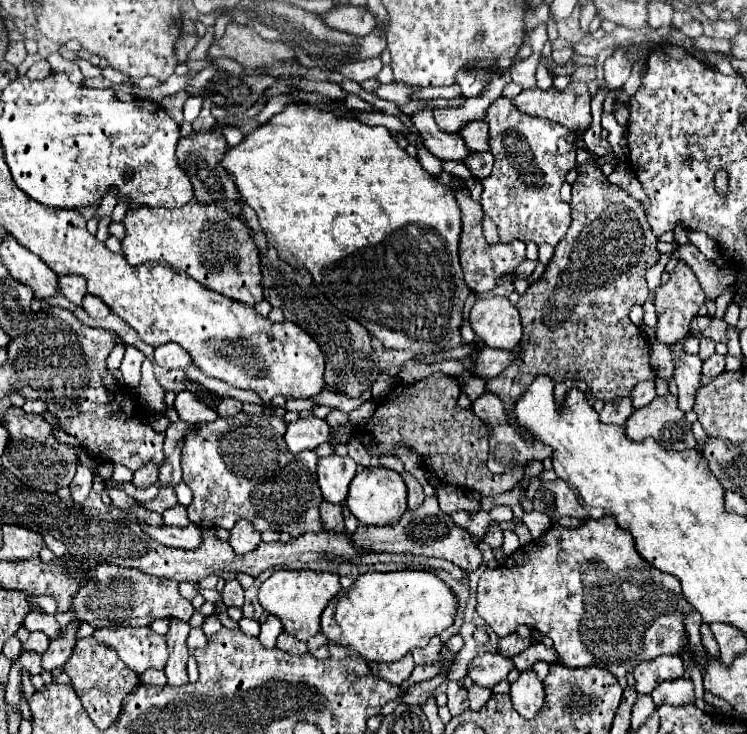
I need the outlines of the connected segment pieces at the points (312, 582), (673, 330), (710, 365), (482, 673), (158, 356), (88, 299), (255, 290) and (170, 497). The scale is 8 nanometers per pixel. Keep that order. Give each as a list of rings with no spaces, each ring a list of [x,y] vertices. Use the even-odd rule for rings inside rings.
[[[276,570],[258,590],[260,606],[276,616],[284,630],[302,642],[320,632],[320,614],[326,604],[338,594],[340,576],[334,572],[314,572],[314,570]]]
[[[680,260],[676,264],[676,268],[672,270],[670,280],[666,284],[662,284],[654,294],[654,306],[656,306],[656,314],[658,314],[656,340],[660,340],[662,344],[668,344],[668,346],[684,340],[690,332],[690,322],[698,316],[698,310],[704,304],[704,300],[706,300],[706,296],[704,296],[704,290],[700,286],[698,278],[690,270],[690,266],[684,260]]]
[[[720,354],[710,356],[710,358],[702,364],[702,374],[704,374],[704,376],[716,378],[720,372],[724,372],[724,356],[720,356]]]
[[[486,652],[476,656],[468,666],[468,678],[484,688],[492,688],[500,680],[506,680],[506,674],[512,670],[512,660],[498,654]]]
[[[168,342],[164,346],[156,346],[154,360],[162,368],[180,368],[180,370],[184,370],[186,366],[192,364],[192,360],[188,360],[188,354],[178,344],[172,344],[172,342]]]
[[[86,294],[86,296],[84,296],[82,308],[84,308],[86,314],[92,316],[92,318],[106,318],[106,316],[110,314],[110,308],[108,308],[98,296],[92,296],[92,294]]]
[[[196,200],[184,208],[140,208],[140,212],[128,212],[124,218],[126,238],[122,250],[130,266],[140,266],[148,260],[160,260],[176,270],[186,272],[202,286],[220,292],[246,306],[262,302],[260,288],[260,258],[248,226],[216,208],[216,204],[202,206]]]
[[[161,490],[156,498],[149,502],[140,502],[145,509],[162,514],[165,510],[175,506],[178,503],[176,494],[173,490]]]

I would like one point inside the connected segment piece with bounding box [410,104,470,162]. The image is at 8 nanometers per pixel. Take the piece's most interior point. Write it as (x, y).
(445, 146)

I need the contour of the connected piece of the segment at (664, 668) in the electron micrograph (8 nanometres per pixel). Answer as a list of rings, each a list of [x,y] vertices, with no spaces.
[[[658,656],[648,662],[636,664],[636,692],[650,694],[660,682],[684,676],[684,662],[680,656]]]

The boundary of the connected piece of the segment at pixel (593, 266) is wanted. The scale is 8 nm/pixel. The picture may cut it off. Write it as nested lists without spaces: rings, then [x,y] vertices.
[[[586,162],[578,168],[578,178],[572,186],[570,208],[572,224],[564,240],[560,240],[552,262],[546,266],[544,276],[538,282],[530,284],[526,294],[516,304],[524,326],[524,336],[518,344],[518,360],[514,360],[514,364],[510,364],[500,376],[490,380],[492,394],[498,394],[504,404],[508,424],[516,428],[524,440],[534,440],[534,436],[530,430],[522,428],[516,422],[514,404],[520,400],[522,392],[528,390],[532,380],[540,374],[550,376],[554,384],[564,382],[568,378],[586,380],[588,388],[598,390],[598,396],[602,396],[604,402],[628,396],[628,392],[638,382],[656,378],[656,372],[650,366],[650,346],[648,342],[644,342],[638,326],[634,326],[628,318],[632,306],[646,302],[648,288],[644,274],[660,258],[656,250],[658,238],[648,228],[648,220],[644,220],[642,202],[634,200],[622,188],[608,184],[596,162]]]

